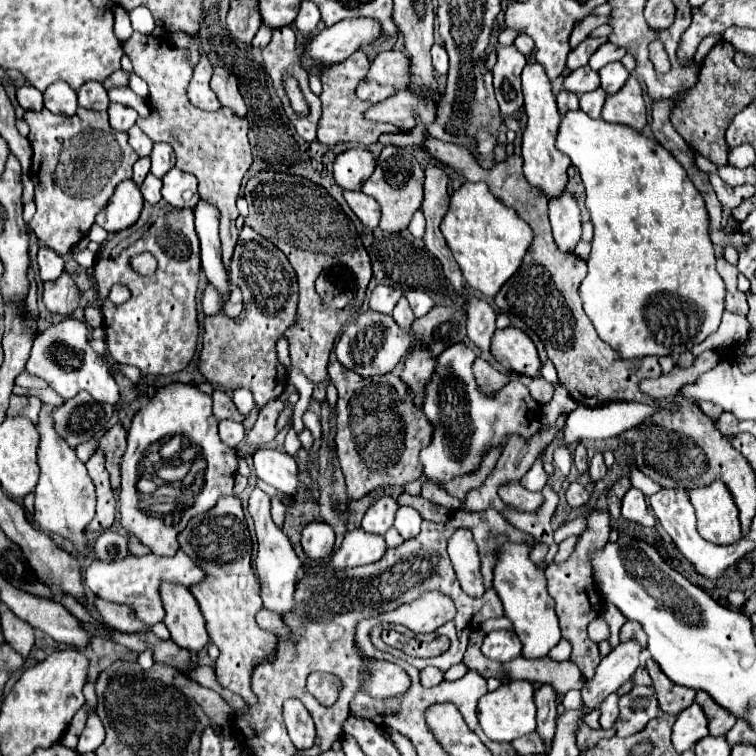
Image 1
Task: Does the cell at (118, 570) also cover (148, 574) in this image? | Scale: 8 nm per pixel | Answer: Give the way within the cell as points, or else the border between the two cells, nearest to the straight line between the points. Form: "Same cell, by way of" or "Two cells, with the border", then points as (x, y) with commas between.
Same cell, by way of (133, 575)

